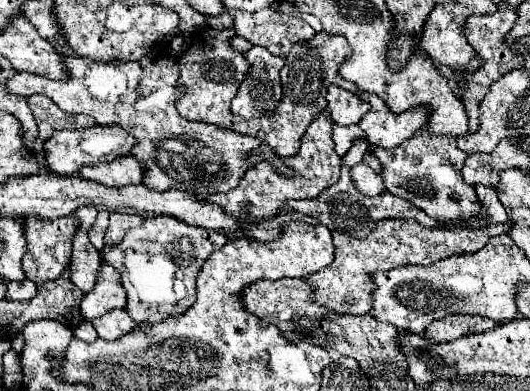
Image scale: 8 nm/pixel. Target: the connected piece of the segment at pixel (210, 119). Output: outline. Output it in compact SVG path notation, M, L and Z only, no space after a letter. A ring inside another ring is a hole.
M201 29L195 35L195 41L189 49L179 57L180 75L179 84L185 86L185 91L179 95L175 107L185 119L199 119L205 123L213 123L221 129L231 129L233 113L231 101L239 89L241 79L249 71L247 59L229 47L231 31L217 31L217 29Z

